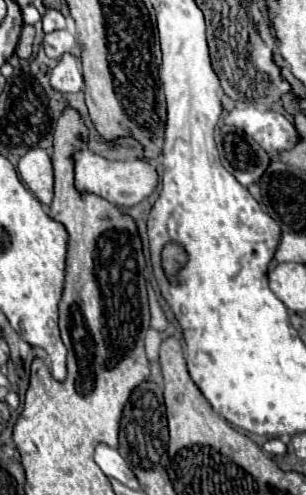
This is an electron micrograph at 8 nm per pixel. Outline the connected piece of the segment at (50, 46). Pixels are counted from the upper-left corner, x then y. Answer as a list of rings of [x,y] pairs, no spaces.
[[[54,30],[44,36],[42,46],[48,58],[60,58],[64,52],[76,48],[76,38],[68,30]]]

